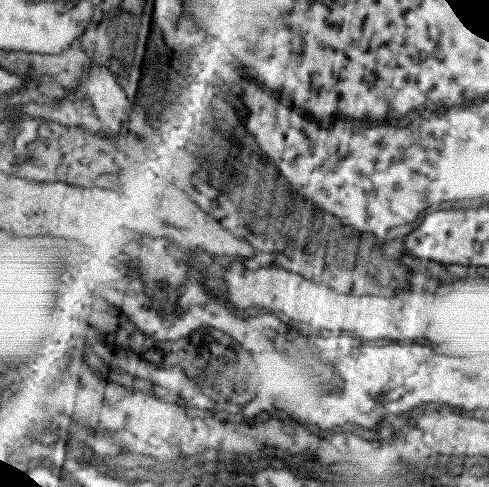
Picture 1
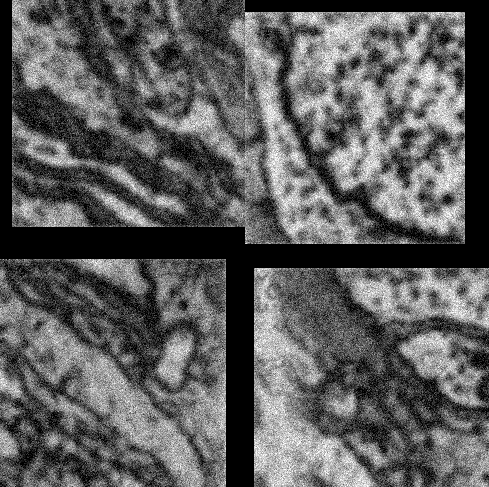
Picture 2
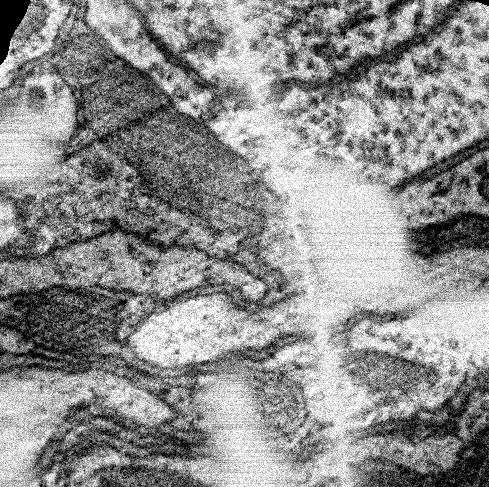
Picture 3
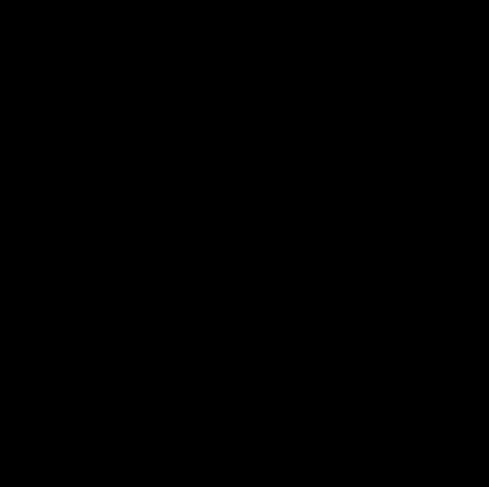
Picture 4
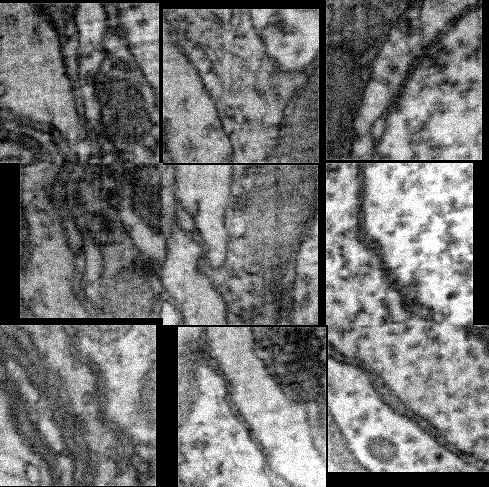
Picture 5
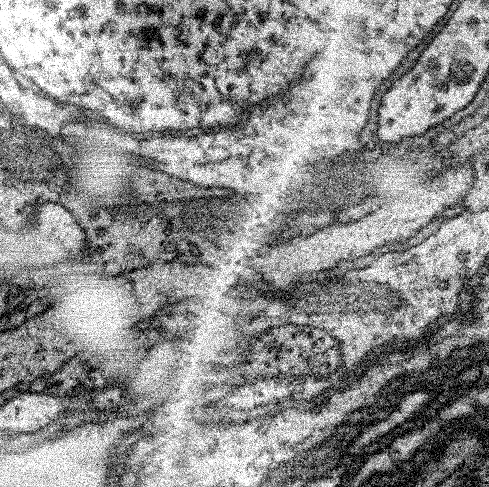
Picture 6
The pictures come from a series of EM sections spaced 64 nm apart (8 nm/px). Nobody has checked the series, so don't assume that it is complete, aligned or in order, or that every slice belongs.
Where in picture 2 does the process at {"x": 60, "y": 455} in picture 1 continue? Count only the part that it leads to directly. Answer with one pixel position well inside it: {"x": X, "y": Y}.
{"x": 44, "y": 149}

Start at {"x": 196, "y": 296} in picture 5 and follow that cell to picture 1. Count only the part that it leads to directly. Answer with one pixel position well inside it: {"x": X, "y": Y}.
{"x": 411, "y": 316}

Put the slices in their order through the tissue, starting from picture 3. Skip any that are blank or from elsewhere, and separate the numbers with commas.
3, 5, 1, 6, 2

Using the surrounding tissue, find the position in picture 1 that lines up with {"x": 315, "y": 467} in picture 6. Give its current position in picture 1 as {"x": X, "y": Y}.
{"x": 158, "y": 460}

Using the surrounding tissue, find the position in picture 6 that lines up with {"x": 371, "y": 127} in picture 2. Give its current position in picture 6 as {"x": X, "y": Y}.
{"x": 191, "y": 70}

